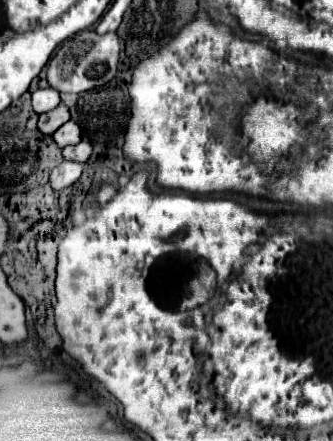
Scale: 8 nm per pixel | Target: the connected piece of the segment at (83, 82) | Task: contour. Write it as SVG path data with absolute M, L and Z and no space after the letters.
M86 29L76 33L72 39L64 41L54 57L48 63L48 83L52 89L60 93L84 93L94 87L100 87L114 79L120 57L120 37L118 33L96 33L94 29Z

